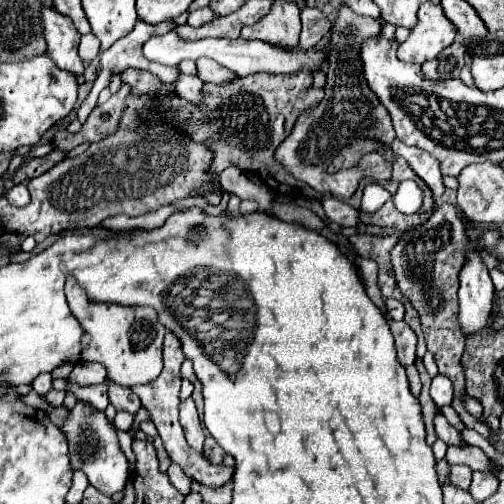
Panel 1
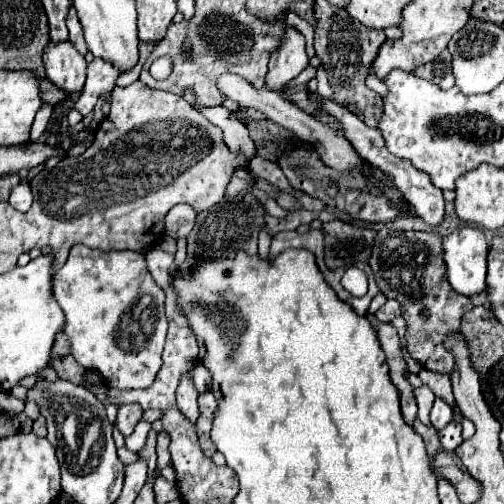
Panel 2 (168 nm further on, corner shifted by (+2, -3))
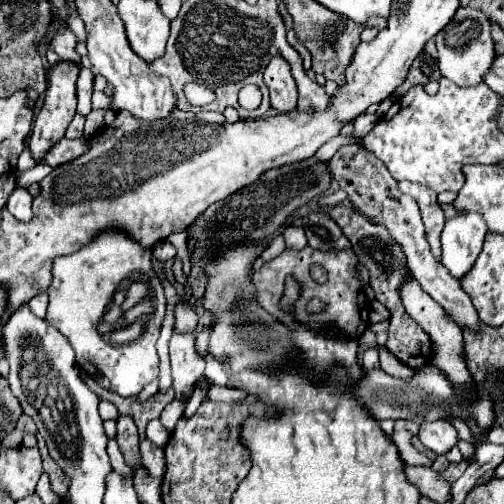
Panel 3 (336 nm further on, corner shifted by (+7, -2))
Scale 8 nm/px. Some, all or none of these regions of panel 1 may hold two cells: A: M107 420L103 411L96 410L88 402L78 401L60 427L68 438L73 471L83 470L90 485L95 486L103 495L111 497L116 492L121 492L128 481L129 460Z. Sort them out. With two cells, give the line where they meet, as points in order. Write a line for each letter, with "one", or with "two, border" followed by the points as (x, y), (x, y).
A: one

